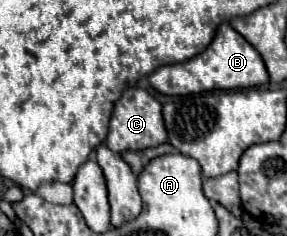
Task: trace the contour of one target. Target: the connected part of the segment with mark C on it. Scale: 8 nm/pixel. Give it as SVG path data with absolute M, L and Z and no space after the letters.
M128 87L122 93L122 97L114 103L106 145L112 147L112 151L122 153L122 151L128 151L128 149L140 151L140 149L156 147L156 145L166 143L166 139L168 139L168 133L166 133L166 127L164 127L160 101L156 101L146 89Z

